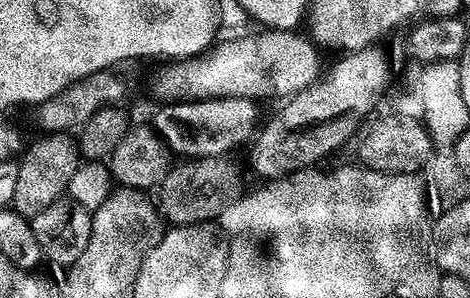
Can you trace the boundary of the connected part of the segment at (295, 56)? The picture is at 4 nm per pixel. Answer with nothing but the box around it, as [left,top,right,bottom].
[150,28,320,103]

